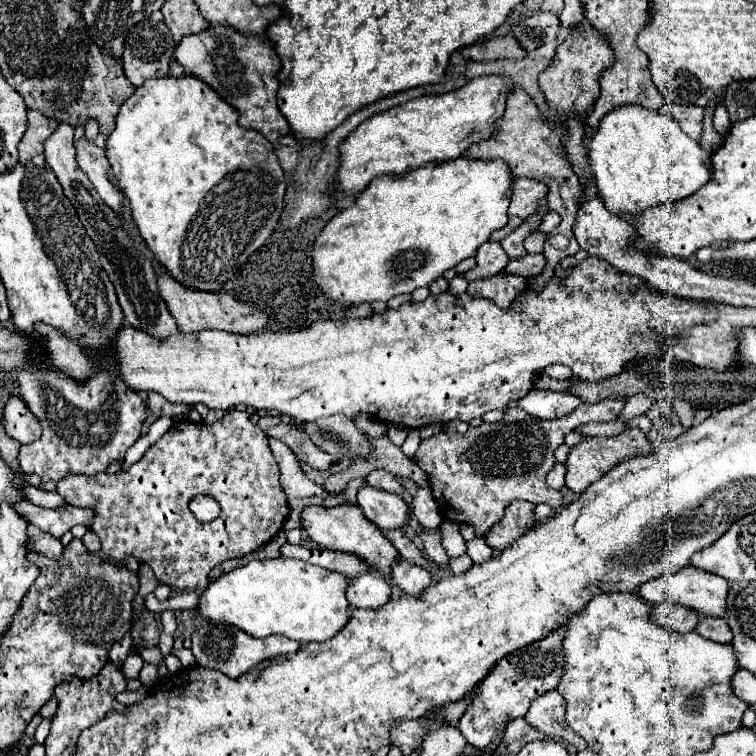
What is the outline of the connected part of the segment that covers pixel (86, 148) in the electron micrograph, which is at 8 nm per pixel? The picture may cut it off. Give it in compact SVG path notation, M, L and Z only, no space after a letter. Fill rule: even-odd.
M82 137L76 143L76 151L76 161L92 181L96 193L104 199L104 203L108 203L108 207L120 213L120 203L124 195L120 195L120 191L116 191L116 187L112 187L112 183L108 181L108 159L104 155L104 149L100 149L94 141Z

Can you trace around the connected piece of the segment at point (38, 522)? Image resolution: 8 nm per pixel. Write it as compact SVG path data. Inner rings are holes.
M18 501L18 503L14 503L14 507L26 521L30 521L32 525L50 533L56 539L60 539L74 525L88 527L94 517L92 509L72 507L72 505L66 505L60 509L46 509L46 507L36 507L28 501Z

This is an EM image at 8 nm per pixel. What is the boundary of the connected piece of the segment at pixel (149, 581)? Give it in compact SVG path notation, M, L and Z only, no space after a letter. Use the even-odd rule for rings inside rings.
M140 565L138 575L140 575L140 595L142 595L142 597L150 595L150 593L160 585L158 579L156 579L156 575L152 573L152 569L150 569L148 565Z

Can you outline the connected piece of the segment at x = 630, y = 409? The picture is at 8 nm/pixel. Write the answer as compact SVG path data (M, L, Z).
M634 395L632 399L626 401L624 409L620 411L620 419L622 421L630 421L632 417L638 417L638 415L644 415L652 405L652 399L644 397L644 395Z

